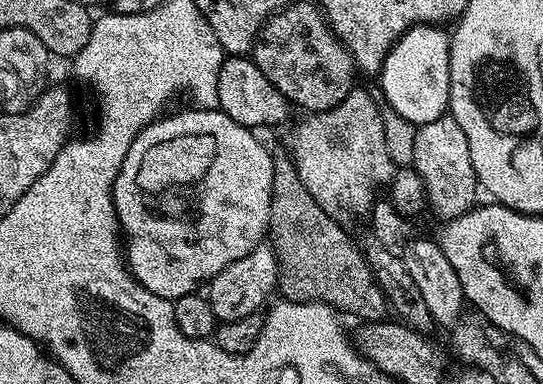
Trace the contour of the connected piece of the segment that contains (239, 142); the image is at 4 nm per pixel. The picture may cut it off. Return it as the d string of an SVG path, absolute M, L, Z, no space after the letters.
M192 109L185 111L181 119L156 120L155 125L144 127L140 135L135 137L131 149L127 149L123 165L117 172L117 184L113 186L113 204L117 206L117 222L123 232L123 243L127 248L127 266L137 282L141 283L151 293L165 300L172 301L181 295L192 295L198 289L204 288L208 280L216 277L231 261L239 261L251 249L262 242L262 233L269 230L269 185L270 185L270 152L261 151L257 143L253 143L252 134L246 128L240 127L229 118L223 117L217 109Z

